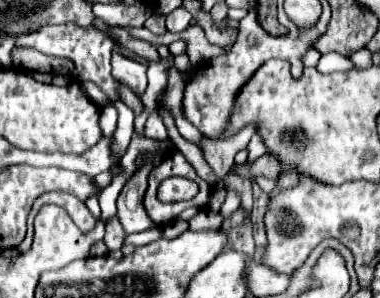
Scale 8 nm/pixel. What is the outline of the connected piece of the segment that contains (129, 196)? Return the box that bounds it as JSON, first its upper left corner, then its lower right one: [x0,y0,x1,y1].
[117,152,153,234]

